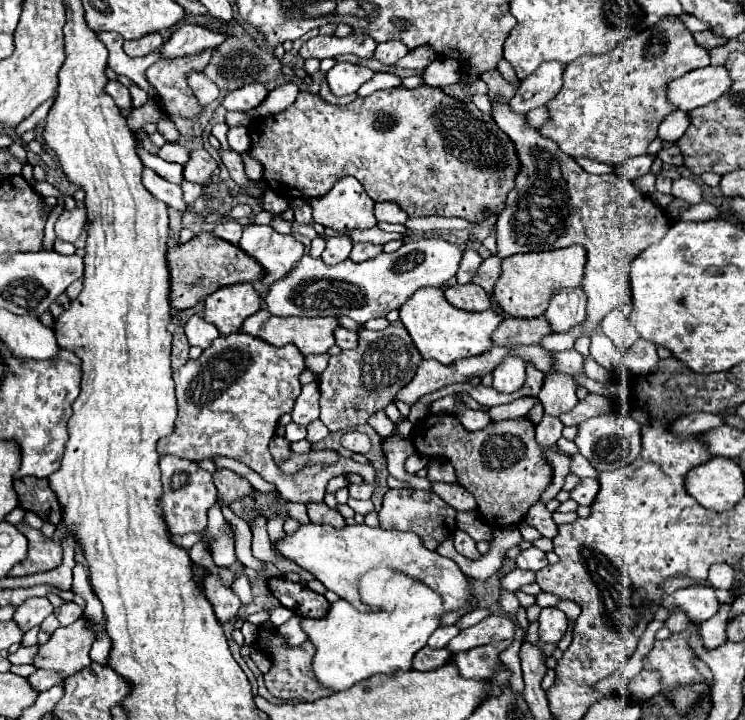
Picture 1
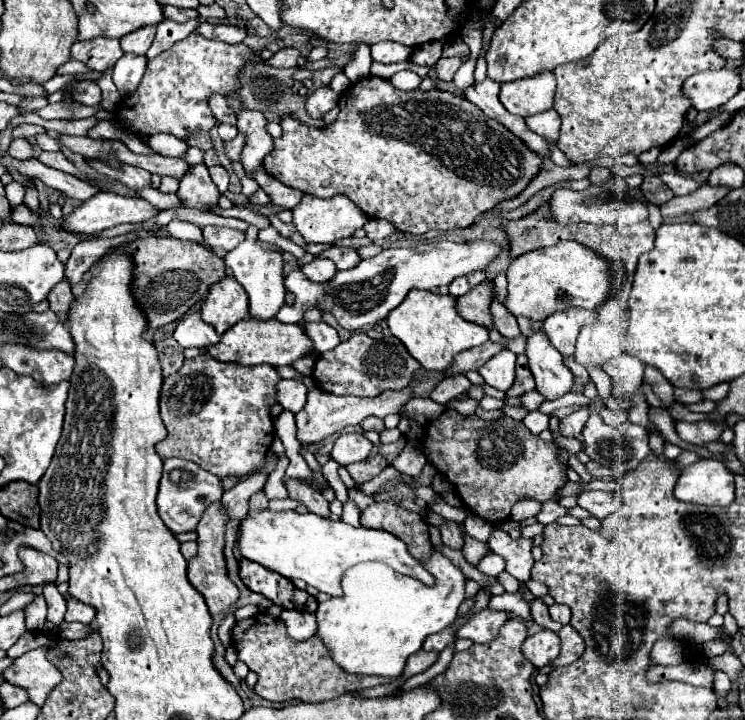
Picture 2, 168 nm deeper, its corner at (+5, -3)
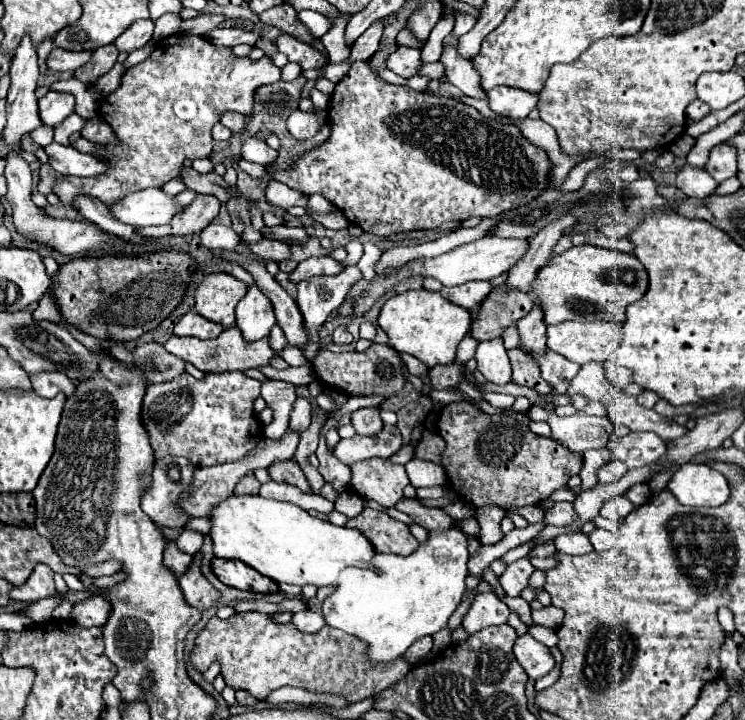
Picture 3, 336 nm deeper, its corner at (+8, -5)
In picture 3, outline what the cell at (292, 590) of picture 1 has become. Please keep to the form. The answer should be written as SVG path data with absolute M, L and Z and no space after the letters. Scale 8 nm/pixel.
M232 495L224 499L210 517L214 555L224 557L212 561L212 571L222 583L252 593L278 593L278 583L294 583L300 587L314 585L318 589L336 585L336 577L342 569L350 565L368 567L376 555L374 545L362 531L332 525L296 505L264 499L260 495Z

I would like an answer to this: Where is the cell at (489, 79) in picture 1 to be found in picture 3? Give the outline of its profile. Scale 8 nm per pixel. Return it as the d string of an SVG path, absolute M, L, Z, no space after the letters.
M403 28L396 37L398 45L422 49L426 43L420 43L414 36L410 36L408 28Z

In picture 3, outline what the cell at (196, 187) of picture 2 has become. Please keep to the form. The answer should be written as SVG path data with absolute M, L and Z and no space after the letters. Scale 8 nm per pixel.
M196 195L196 199L184 207L180 213L174 215L174 219L168 225L156 225L156 227L142 227L138 233L142 237L166 237L166 235L192 235L196 231L202 231L212 223L212 219L220 211L220 201L214 195Z

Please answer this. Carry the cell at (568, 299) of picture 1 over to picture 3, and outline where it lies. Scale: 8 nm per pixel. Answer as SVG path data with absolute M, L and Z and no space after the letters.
M564 321L564 323L548 327L548 347L578 365L588 363L588 361L604 363L614 353L620 339L622 339L622 327L610 321L594 321L594 323Z

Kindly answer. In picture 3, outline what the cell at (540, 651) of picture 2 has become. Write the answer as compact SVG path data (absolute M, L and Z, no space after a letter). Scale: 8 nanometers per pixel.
M530 633L522 635L514 643L514 655L518 663L524 667L530 679L544 677L554 667L554 657L546 645L536 641Z

